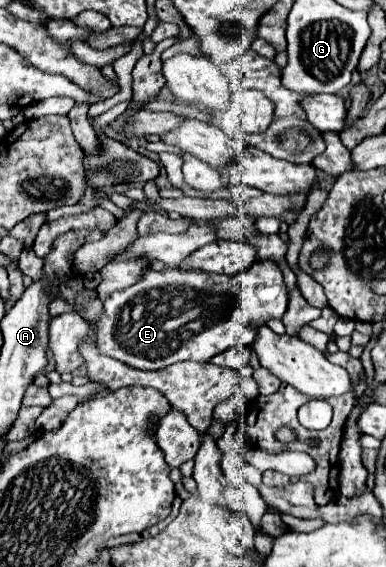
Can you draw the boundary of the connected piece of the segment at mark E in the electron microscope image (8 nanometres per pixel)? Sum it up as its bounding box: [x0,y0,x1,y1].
[98,261,288,371]

